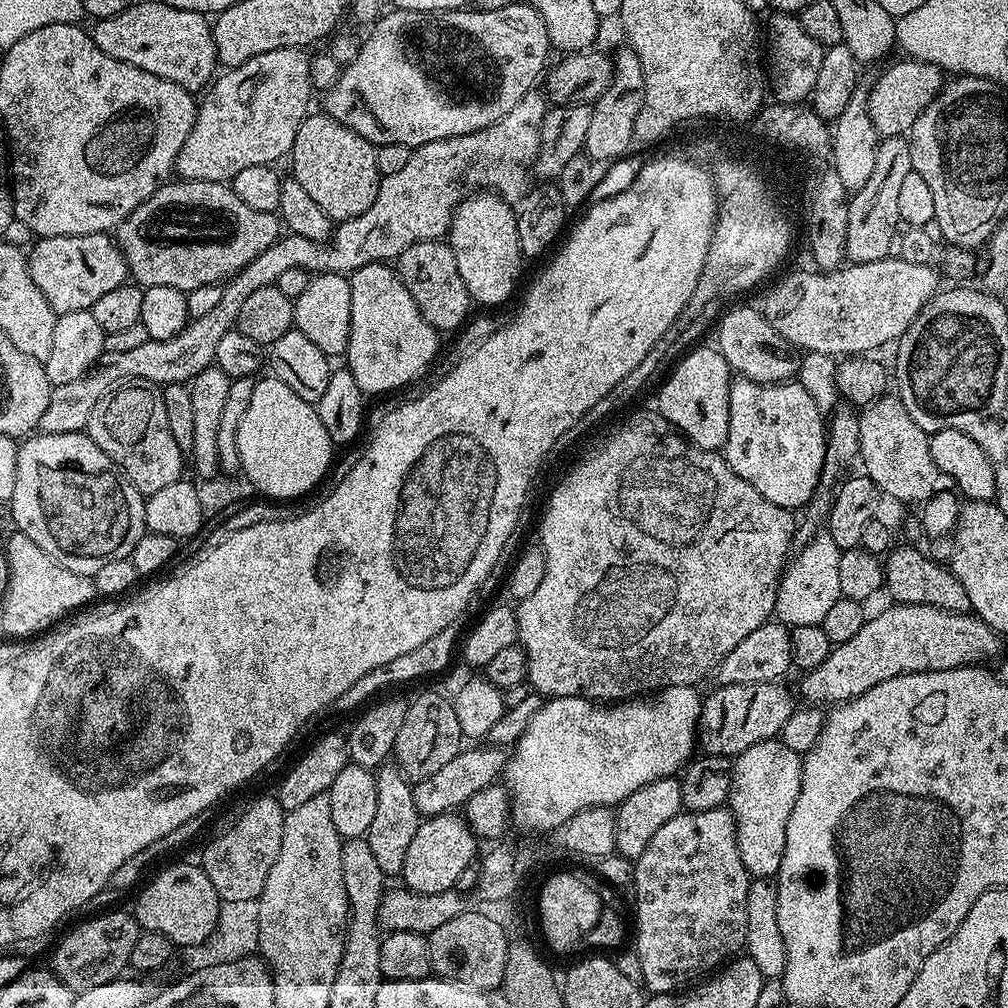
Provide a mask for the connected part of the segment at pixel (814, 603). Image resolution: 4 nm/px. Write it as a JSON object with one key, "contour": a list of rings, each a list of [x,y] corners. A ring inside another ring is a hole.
{"contour":[[[817,534],[799,551],[791,557],[776,590],[774,616],[779,623],[788,625],[789,629],[820,625],[830,606],[834,606],[834,602],[841,598],[838,586],[838,558],[842,550],[836,545],[834,538],[827,534]]]}

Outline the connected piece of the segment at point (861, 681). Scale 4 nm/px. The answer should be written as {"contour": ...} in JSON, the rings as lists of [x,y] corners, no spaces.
{"contour":[[[893,603],[891,607],[882,609],[877,616],[869,615],[862,630],[858,630],[858,634],[854,634],[850,642],[835,645],[826,662],[822,662],[822,666],[809,668],[801,675],[804,677],[800,680],[800,692],[805,696],[805,701],[820,706],[825,704],[825,700],[828,706],[835,706],[843,701],[852,700],[855,696],[866,694],[866,690],[878,686],[878,682],[886,682],[902,674],[941,672],[951,668],[976,666],[984,661],[982,659],[986,656],[1001,655],[1001,637],[985,620],[981,620],[975,614],[947,612],[925,604]]]}

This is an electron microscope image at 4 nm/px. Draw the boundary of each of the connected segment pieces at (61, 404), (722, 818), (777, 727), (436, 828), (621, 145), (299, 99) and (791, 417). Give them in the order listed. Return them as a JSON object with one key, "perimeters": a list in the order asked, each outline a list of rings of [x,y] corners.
{"perimeters":[[[[533,90],[527,92],[522,98],[522,102],[518,102],[518,106],[514,106],[514,110],[510,110],[510,114],[506,114],[502,117],[498,123],[486,126],[482,130],[477,132],[471,132],[470,134],[462,134],[461,136],[455,136],[449,140],[439,140],[438,142],[430,142],[429,144],[423,144],[420,148],[413,148],[410,154],[410,162],[406,162],[406,167],[402,170],[397,170],[394,174],[383,177],[380,185],[378,186],[378,194],[374,198],[374,202],[370,206],[370,210],[366,210],[362,214],[358,214],[354,218],[349,220],[341,220],[335,225],[334,231],[327,242],[321,242],[318,240],[311,240],[310,238],[302,238],[301,236],[293,236],[291,234],[281,235],[280,239],[275,240],[266,250],[262,250],[262,254],[258,254],[258,258],[254,258],[254,262],[250,262],[242,269],[241,272],[237,272],[231,280],[227,281],[226,287],[222,298],[218,298],[218,306],[214,306],[214,310],[208,311],[206,314],[202,314],[202,318],[192,320],[187,328],[181,330],[174,338],[166,338],[165,340],[147,340],[142,342],[142,346],[134,347],[130,350],[120,352],[104,352],[100,356],[100,359],[91,370],[85,374],[85,376],[79,376],[74,378],[74,382],[66,382],[65,384],[55,385],[50,394],[50,406],[46,406],[45,413],[42,414],[40,419],[40,432],[84,432],[88,426],[88,419],[90,414],[94,410],[94,406],[98,406],[98,402],[104,399],[105,396],[109,395],[113,390],[127,385],[129,382],[143,382],[148,386],[163,386],[165,384],[188,384],[198,374],[202,374],[202,370],[213,367],[216,359],[216,351],[218,350],[218,341],[222,338],[222,334],[233,331],[236,328],[236,319],[238,314],[242,310],[242,305],[246,303],[246,298],[250,298],[250,294],[254,294],[254,290],[262,290],[268,284],[275,284],[278,274],[282,274],[282,270],[294,270],[295,268],[304,268],[309,274],[319,274],[321,272],[343,272],[345,274],[351,274],[356,272],[362,266],[367,264],[383,264],[385,262],[395,261],[407,248],[414,246],[418,242],[426,242],[427,240],[444,240],[447,237],[448,229],[452,227],[452,215],[456,212],[456,208],[467,198],[471,196],[473,192],[477,190],[487,190],[494,192],[498,196],[504,197],[509,202],[520,202],[523,201],[524,197],[528,195],[530,189],[533,187],[534,181],[532,181],[532,172],[534,176],[534,169],[538,164],[538,157],[540,149],[542,147],[542,133],[540,127],[544,121],[545,116],[548,115],[550,107],[549,101],[545,99],[543,95],[539,96],[539,91]]],[[[727,807],[701,812],[681,810],[666,826],[660,827],[658,834],[650,838],[650,846],[634,862],[634,951],[642,964],[643,987],[657,996],[676,994],[731,961],[746,942],[746,894],[751,885],[736,841],[736,820]]],[[[777,681],[757,684],[728,684],[717,687],[717,692],[705,695],[700,708],[698,740],[709,756],[740,756],[750,746],[781,735],[787,719],[798,707],[792,701],[792,692]]],[[[446,812],[421,819],[414,838],[410,838],[410,847],[406,849],[403,887],[418,894],[438,894],[456,888],[458,874],[477,859],[476,843],[478,837],[463,815]]],[[[631,46],[623,47],[614,52],[614,71],[606,94],[591,105],[590,130],[586,134],[584,152],[597,162],[626,155],[628,147],[636,140],[636,123],[644,101],[644,71],[638,54]]],[[[283,48],[258,54],[242,66],[221,71],[203,93],[196,109],[196,121],[176,159],[174,169],[177,177],[186,180],[206,182],[231,182],[246,166],[275,165],[289,155],[294,146],[294,134],[302,126],[304,117],[309,115],[308,103],[312,100],[312,65],[309,53],[303,48]]],[[[743,378],[733,379],[730,386],[730,430],[722,455],[730,470],[734,470],[738,478],[750,482],[762,498],[774,502],[779,508],[803,509],[820,481],[827,445],[825,413],[799,382],[759,384]]]]}

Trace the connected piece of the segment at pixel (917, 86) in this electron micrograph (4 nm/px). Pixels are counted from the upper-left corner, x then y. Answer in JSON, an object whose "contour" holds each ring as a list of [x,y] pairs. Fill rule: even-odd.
{"contour":[[[900,58],[897,64],[890,65],[873,84],[870,84],[868,91],[868,113],[870,114],[870,122],[874,122],[874,130],[877,137],[908,136],[918,122],[922,110],[926,110],[926,106],[930,106],[930,102],[940,93],[945,83],[945,73],[938,66],[934,66],[930,62]]]}

